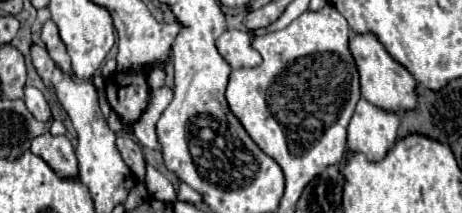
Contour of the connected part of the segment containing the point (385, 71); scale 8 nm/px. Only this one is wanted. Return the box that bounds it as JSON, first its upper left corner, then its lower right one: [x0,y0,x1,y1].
[350,33,416,113]

